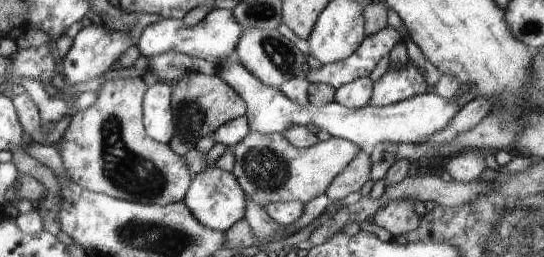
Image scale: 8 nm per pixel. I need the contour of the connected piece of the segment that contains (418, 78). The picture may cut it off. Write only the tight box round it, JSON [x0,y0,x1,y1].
[369,61,426,106]

